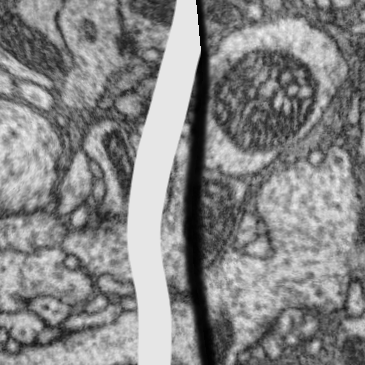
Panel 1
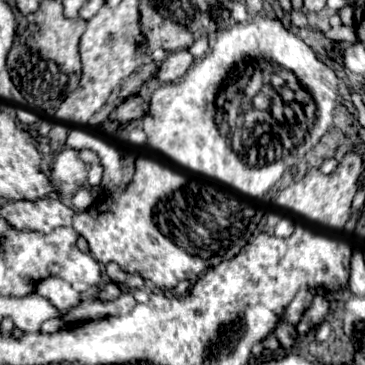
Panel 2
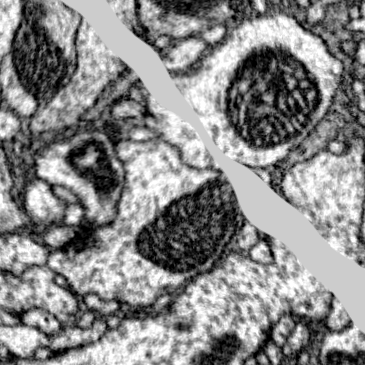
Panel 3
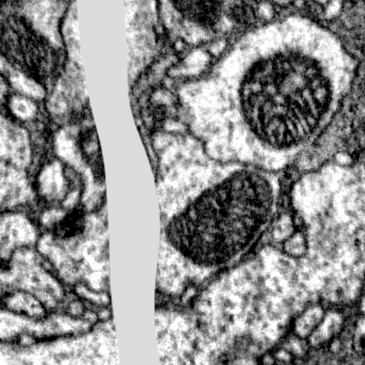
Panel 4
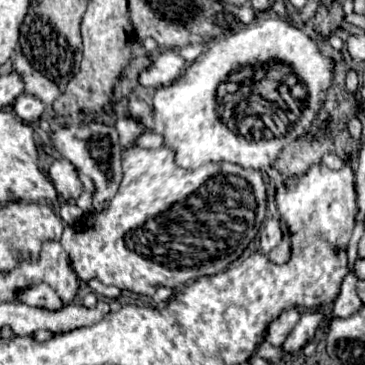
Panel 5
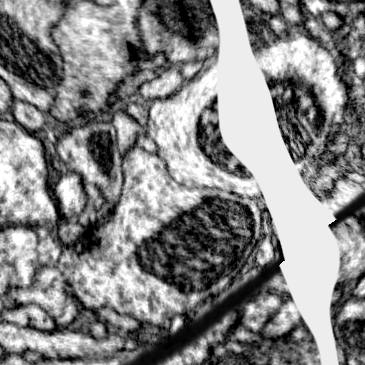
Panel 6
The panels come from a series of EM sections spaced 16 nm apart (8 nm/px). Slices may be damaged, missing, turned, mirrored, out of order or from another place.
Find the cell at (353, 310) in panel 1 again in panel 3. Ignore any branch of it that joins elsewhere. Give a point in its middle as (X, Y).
(339, 317)

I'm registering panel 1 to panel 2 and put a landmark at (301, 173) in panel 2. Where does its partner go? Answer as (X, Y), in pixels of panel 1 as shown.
(291, 162)

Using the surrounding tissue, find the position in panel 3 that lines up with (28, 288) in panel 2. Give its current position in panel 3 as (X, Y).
(17, 319)

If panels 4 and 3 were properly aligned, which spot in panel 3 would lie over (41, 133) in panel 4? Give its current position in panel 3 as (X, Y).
(18, 153)

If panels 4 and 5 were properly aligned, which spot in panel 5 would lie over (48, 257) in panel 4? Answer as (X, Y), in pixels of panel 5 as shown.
(69, 251)

